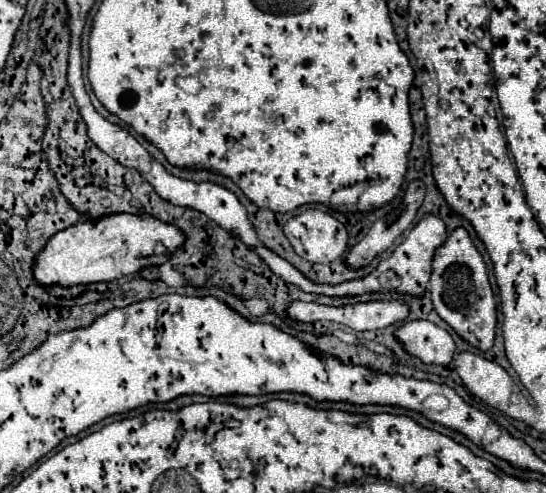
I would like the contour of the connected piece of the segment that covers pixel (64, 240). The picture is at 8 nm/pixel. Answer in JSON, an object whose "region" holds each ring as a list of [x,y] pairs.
{"region":[[[112,213],[112,217],[100,217],[100,221],[84,221],[72,227],[66,227],[64,231],[56,233],[46,249],[36,257],[34,265],[34,277],[40,285],[86,285],[86,283],[98,283],[98,281],[114,281],[124,275],[134,275],[144,267],[150,265],[160,265],[164,263],[164,255],[156,255],[154,249],[158,243],[164,243],[168,253],[174,253],[184,245],[184,233],[176,229],[176,225],[168,225],[164,221],[156,221],[156,217],[142,213],[142,215],[132,215],[132,213]]]}

